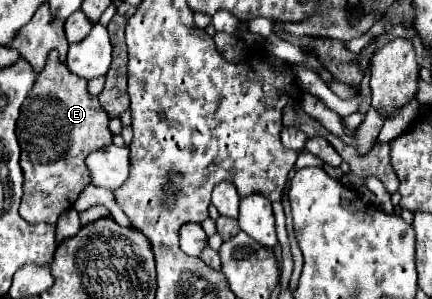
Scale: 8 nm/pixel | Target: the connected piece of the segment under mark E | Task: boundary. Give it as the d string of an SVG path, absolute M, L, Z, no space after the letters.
M55 50L47 56L45 68L21 106L17 138L21 146L21 168L25 174L19 214L31 224L55 224L61 212L71 208L81 190L91 182L85 166L87 154L113 142L109 116L101 110L97 96L89 94L87 80L69 72L65 62L57 58Z

